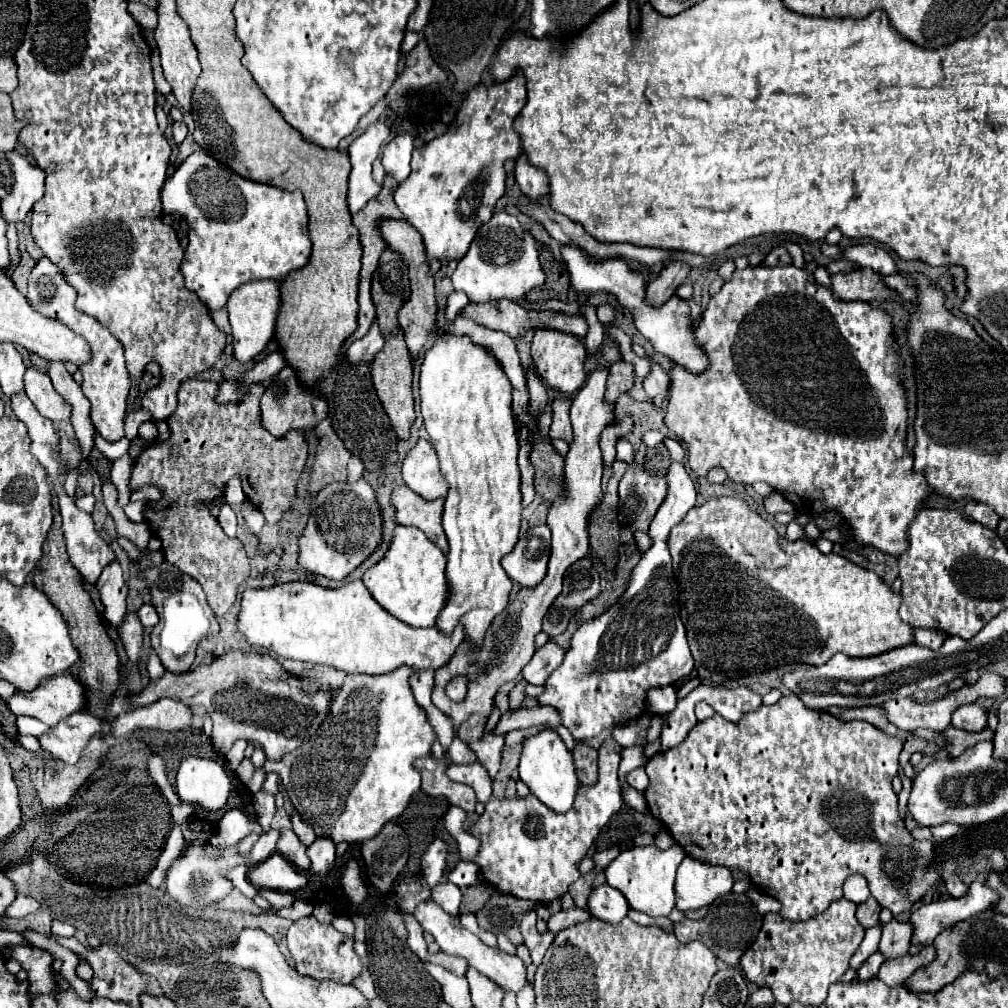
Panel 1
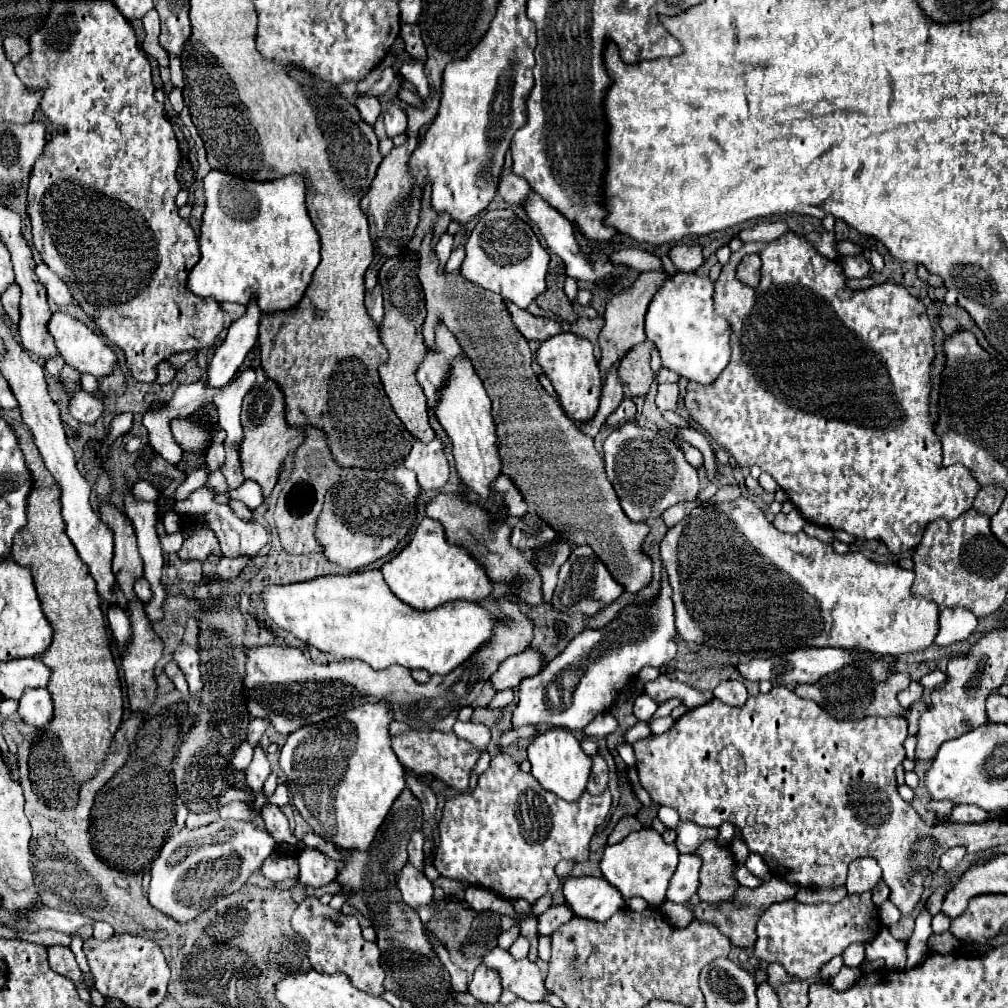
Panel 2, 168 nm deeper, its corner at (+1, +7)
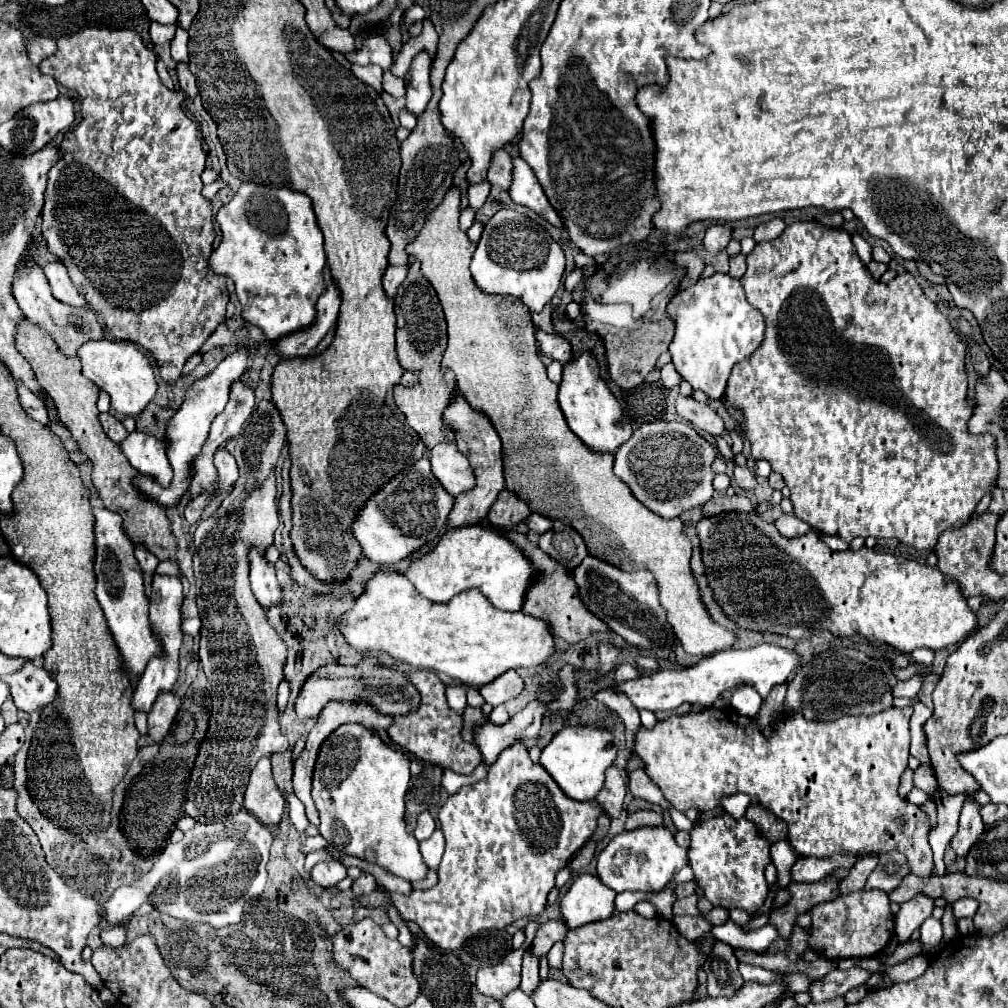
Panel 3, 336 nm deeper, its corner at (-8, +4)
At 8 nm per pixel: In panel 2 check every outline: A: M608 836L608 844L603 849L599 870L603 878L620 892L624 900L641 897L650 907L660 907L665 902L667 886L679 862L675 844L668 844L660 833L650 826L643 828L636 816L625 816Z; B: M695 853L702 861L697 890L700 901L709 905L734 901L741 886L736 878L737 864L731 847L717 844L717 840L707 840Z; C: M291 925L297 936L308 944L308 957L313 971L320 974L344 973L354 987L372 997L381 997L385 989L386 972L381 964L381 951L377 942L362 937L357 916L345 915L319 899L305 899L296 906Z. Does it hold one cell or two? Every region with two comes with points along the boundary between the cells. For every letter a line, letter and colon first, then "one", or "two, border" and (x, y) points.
A: two, border (642, 828), (630, 832), (614, 843), (608, 844)
B: one
C: one

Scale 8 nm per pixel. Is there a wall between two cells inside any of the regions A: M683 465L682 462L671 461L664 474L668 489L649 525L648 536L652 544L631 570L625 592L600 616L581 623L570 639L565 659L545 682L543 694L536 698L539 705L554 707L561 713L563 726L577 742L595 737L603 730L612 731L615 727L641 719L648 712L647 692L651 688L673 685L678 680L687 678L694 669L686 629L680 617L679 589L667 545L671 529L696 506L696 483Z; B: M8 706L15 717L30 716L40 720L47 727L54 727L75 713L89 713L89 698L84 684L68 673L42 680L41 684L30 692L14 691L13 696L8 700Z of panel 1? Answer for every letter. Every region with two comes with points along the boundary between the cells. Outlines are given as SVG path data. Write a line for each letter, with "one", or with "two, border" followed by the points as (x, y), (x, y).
A: one
B: one

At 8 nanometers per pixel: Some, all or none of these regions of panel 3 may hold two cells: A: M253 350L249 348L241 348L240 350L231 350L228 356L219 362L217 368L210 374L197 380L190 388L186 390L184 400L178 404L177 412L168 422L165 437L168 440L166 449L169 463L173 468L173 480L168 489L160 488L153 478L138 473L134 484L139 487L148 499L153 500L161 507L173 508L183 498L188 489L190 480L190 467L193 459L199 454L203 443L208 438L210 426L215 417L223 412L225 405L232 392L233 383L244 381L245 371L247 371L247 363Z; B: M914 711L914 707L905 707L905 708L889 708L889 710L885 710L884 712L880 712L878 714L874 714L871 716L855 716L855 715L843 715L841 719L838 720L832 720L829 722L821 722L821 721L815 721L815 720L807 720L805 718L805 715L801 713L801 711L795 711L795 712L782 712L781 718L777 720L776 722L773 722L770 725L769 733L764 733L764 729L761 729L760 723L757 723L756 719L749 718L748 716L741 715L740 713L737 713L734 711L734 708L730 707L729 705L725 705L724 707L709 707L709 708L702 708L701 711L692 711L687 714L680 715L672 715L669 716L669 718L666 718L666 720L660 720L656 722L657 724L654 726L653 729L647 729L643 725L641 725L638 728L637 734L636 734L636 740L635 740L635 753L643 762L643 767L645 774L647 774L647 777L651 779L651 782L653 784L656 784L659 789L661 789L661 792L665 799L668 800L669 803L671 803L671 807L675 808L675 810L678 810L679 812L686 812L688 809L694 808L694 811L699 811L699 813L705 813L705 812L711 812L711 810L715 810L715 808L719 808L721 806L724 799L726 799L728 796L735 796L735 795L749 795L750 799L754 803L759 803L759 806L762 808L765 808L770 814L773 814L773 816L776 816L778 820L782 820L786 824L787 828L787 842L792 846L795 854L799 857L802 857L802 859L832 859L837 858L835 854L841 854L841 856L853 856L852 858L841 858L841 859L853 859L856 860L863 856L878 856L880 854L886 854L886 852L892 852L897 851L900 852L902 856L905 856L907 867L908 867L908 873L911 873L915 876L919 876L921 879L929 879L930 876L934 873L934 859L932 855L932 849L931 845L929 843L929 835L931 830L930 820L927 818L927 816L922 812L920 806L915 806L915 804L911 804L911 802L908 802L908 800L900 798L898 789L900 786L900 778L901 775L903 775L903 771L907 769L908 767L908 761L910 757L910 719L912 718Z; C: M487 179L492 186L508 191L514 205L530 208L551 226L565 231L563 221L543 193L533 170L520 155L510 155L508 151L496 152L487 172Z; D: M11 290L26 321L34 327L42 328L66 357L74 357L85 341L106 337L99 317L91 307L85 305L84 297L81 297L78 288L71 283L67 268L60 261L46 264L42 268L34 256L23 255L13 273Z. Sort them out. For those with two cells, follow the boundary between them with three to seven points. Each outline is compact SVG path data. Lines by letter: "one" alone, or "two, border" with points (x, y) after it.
A: one
B: one
C: two, border (513, 155), (511, 157), (513, 175), (508, 190)
D: two, border (43, 268), (42, 272), (49, 284), (51, 293), (57, 299), (72, 306), (84, 305)

